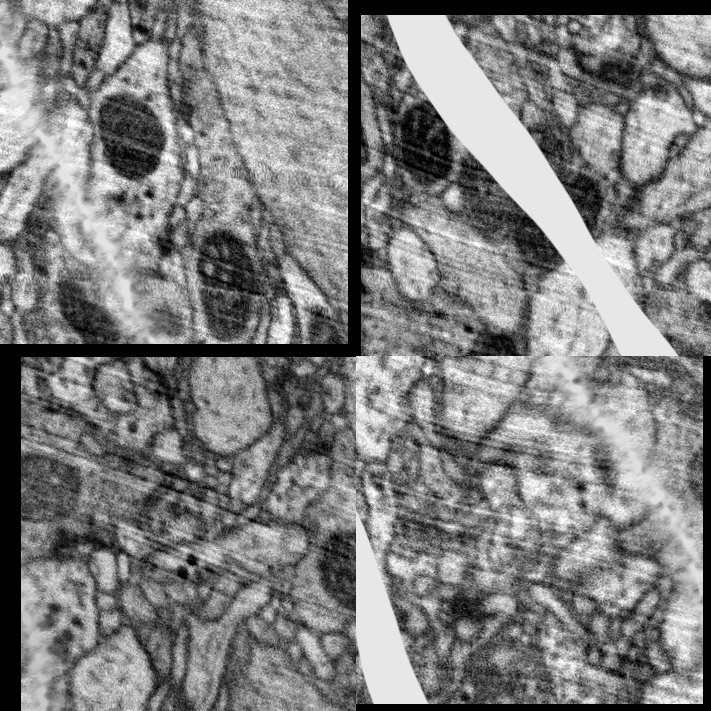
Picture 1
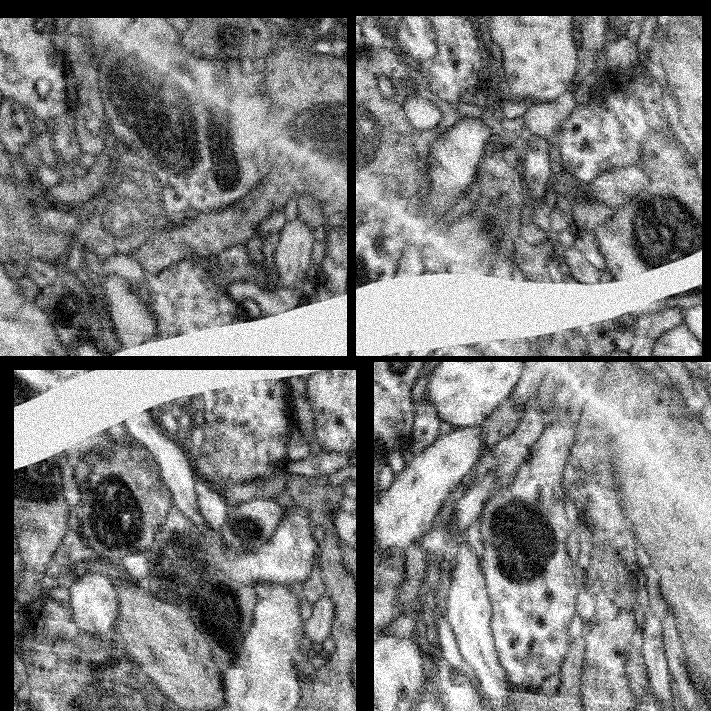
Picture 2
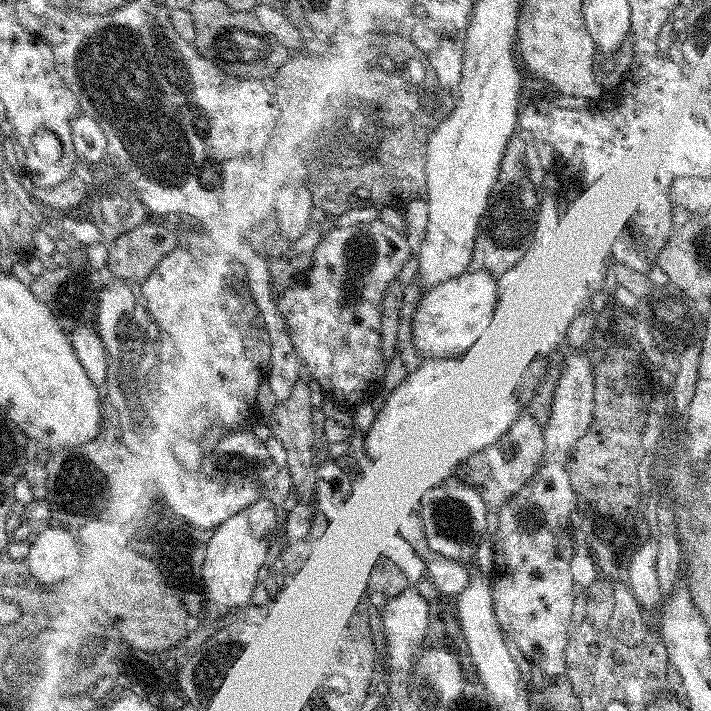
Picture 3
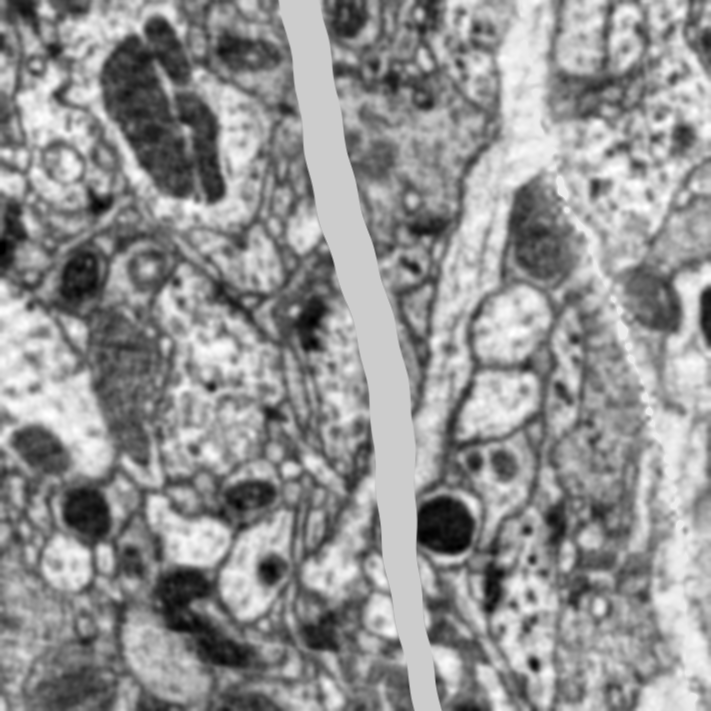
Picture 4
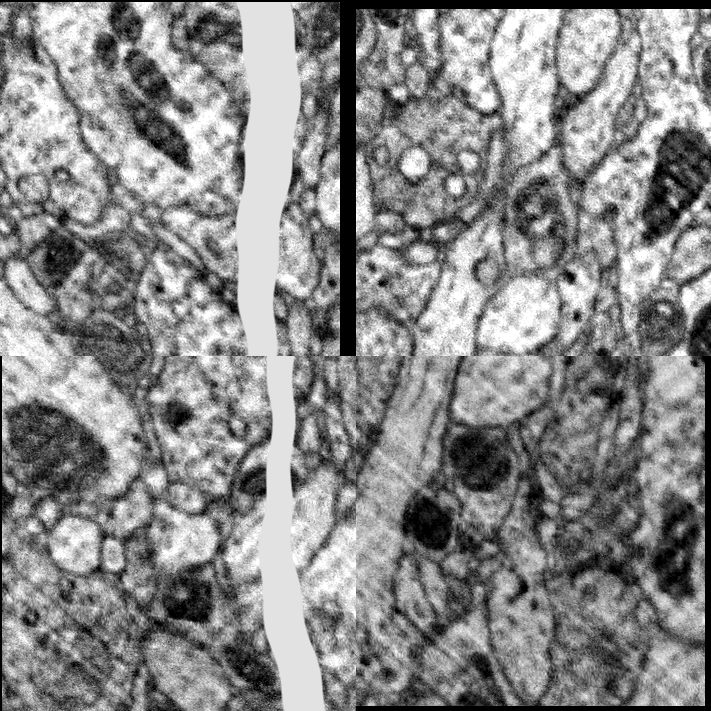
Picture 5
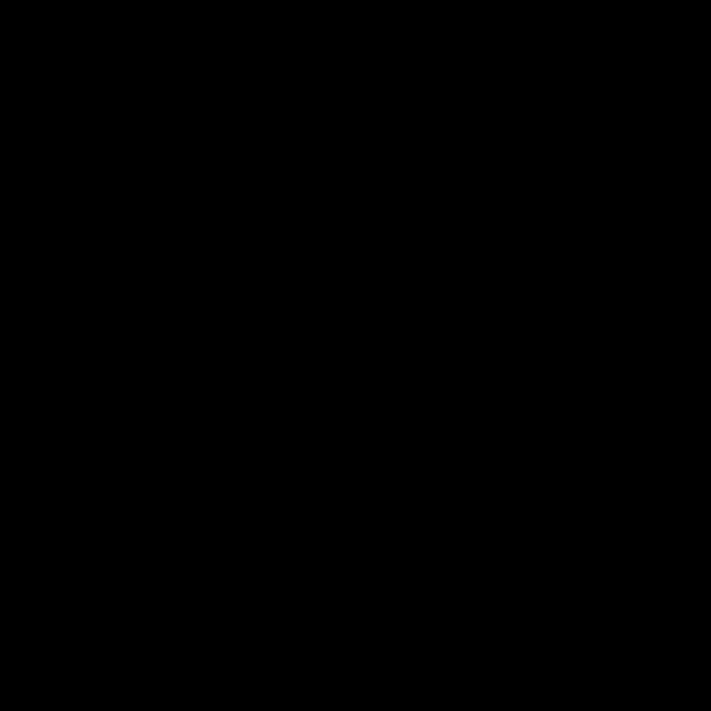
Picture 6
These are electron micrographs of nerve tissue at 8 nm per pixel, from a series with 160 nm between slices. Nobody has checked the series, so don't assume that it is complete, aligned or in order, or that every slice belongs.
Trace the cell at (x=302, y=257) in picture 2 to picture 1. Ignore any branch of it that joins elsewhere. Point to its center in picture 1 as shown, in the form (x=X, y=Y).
(x=677, y=633)

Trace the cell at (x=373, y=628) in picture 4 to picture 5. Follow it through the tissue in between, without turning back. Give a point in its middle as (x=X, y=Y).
(x=410, y=599)

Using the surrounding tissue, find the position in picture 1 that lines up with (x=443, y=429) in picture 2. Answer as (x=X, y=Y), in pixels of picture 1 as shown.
(x=53, y=20)

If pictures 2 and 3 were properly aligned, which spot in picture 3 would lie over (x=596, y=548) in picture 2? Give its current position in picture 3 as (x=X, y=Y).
(x=600, y=531)

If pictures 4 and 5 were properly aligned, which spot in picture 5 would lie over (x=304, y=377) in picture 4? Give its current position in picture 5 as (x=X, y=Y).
(x=331, y=364)

